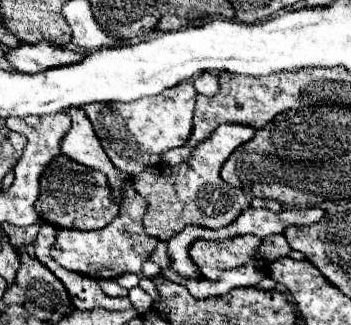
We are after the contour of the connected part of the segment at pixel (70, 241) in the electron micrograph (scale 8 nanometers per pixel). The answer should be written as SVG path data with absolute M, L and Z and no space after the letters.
M124 182L120 212L110 222L110 226L104 226L102 230L94 230L94 232L60 230L52 246L52 258L66 270L72 270L96 280L114 280L126 272L132 272L138 278L144 278L142 264L150 258L150 254L158 246L158 240L148 236L142 226L146 208L148 208L146 200L134 190L132 182Z

